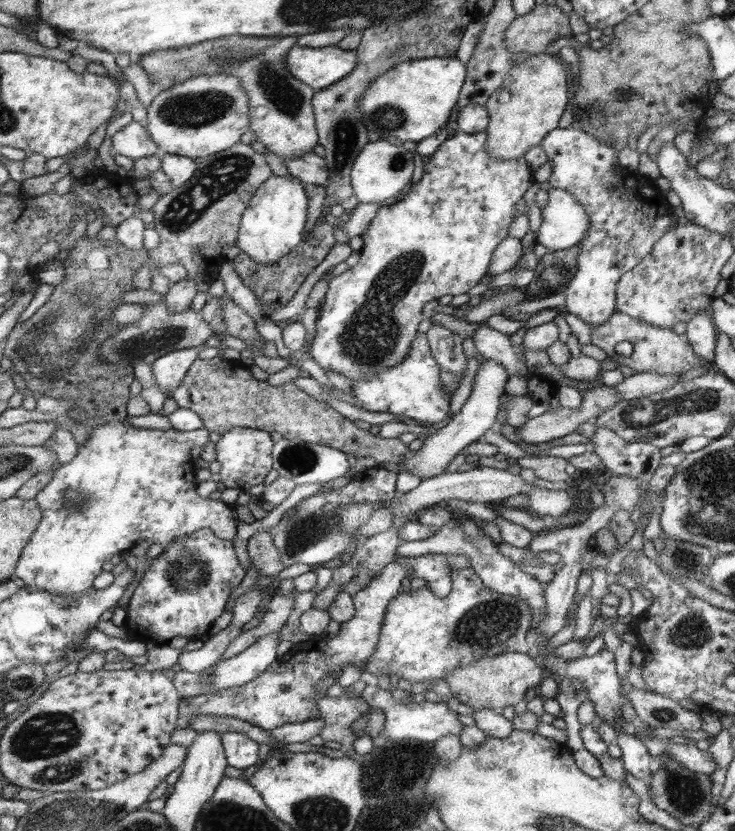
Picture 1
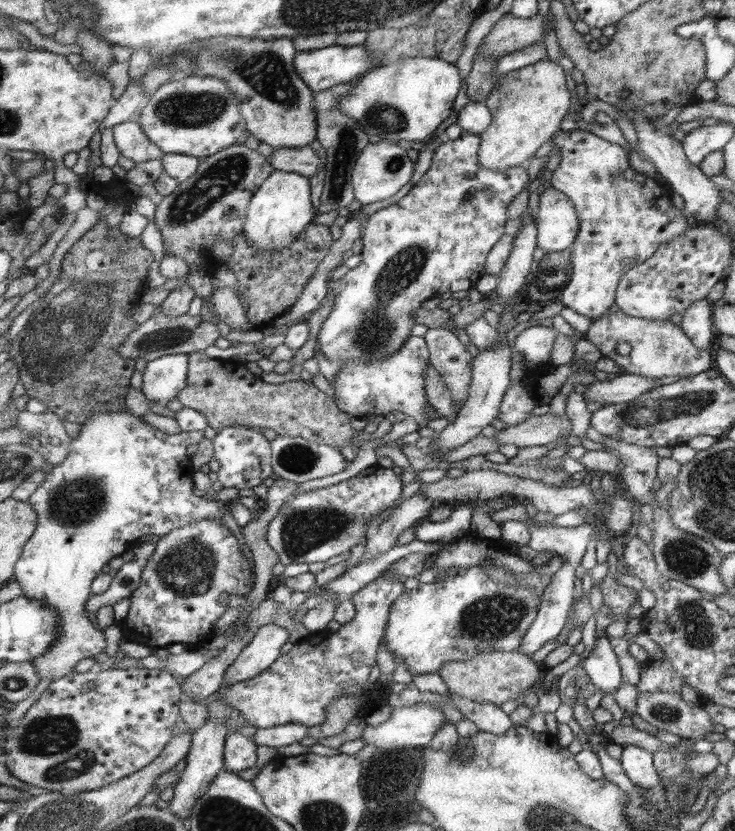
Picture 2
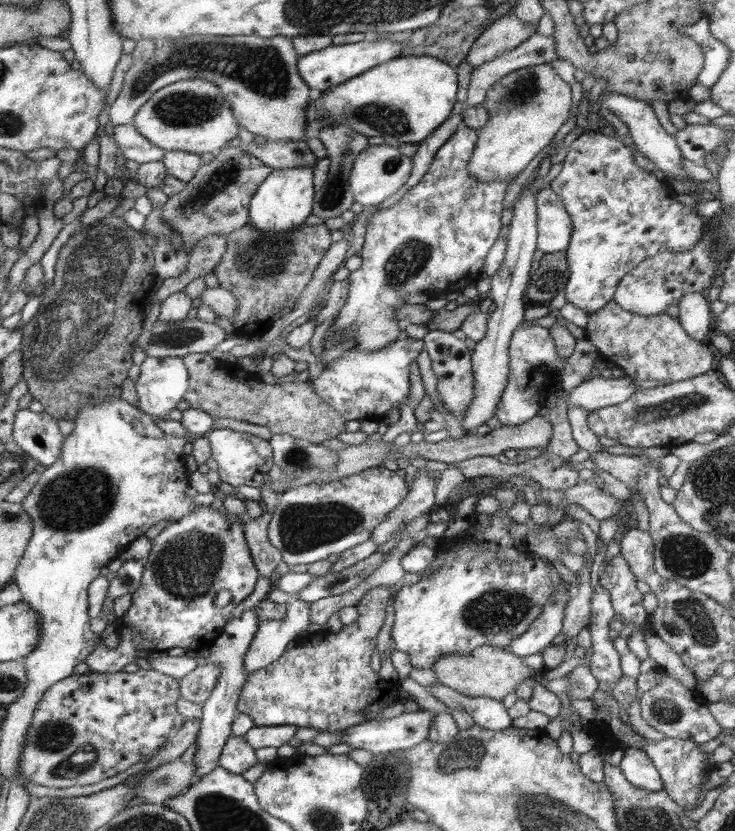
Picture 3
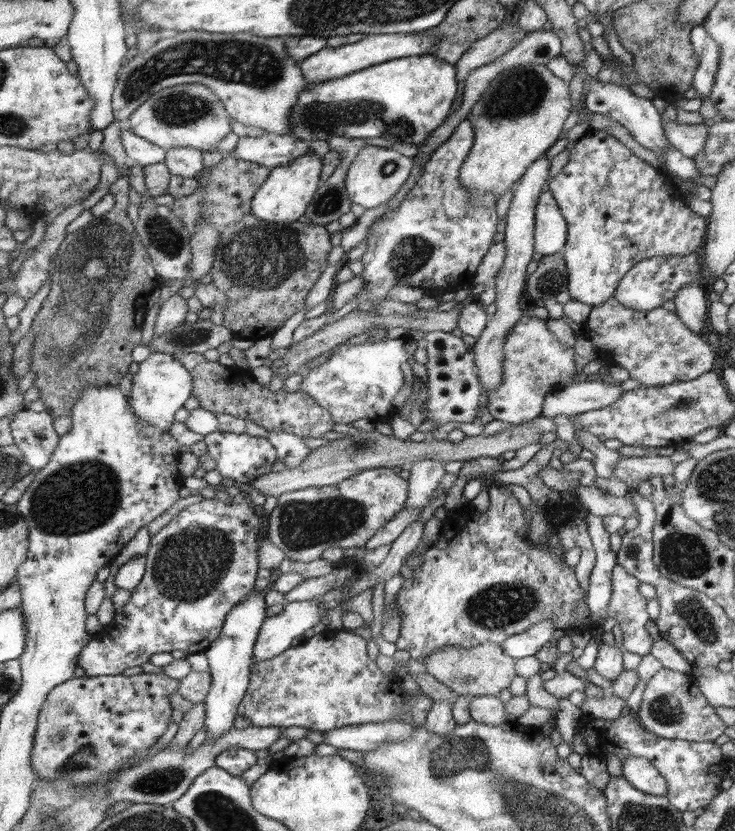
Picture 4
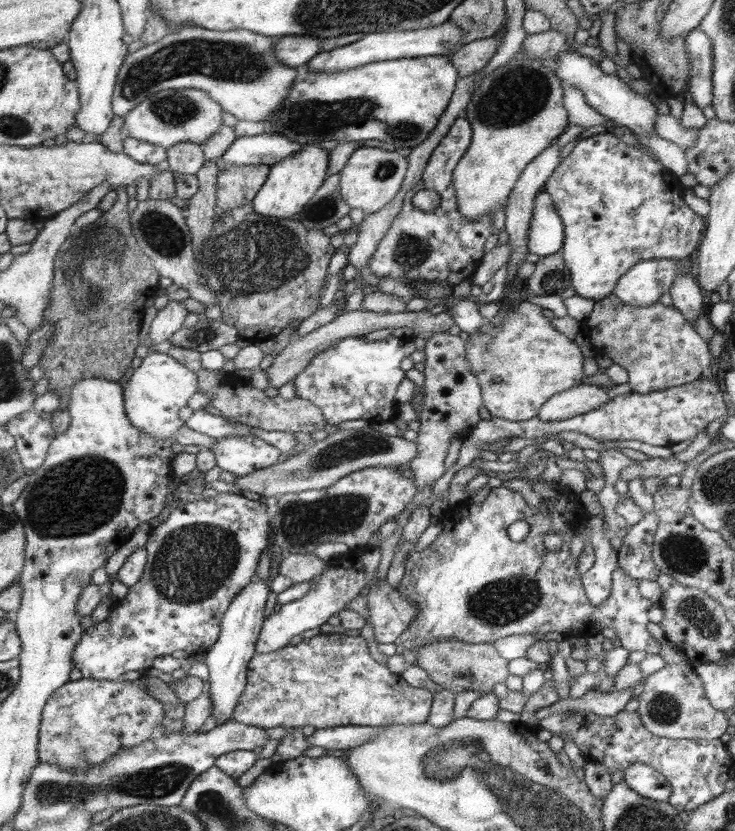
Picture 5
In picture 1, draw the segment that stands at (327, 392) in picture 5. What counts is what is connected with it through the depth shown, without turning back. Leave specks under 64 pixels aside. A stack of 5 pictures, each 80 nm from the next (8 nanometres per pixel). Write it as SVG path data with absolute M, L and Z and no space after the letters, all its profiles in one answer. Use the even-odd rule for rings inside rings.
M420 333L413 341L409 356L400 364L379 374L354 380L352 395L362 404L362 410L390 412L398 417L408 417L417 424L439 427L442 421L446 422L449 418L450 399L453 395L441 391L443 387L439 374L442 370L437 359L433 357L428 335Z

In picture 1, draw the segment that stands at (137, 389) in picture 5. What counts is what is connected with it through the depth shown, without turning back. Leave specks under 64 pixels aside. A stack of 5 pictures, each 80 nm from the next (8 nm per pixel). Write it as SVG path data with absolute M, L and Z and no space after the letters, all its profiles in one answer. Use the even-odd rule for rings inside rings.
M199 347L175 350L152 362L152 370L160 390L172 392L183 381L183 376L198 358Z

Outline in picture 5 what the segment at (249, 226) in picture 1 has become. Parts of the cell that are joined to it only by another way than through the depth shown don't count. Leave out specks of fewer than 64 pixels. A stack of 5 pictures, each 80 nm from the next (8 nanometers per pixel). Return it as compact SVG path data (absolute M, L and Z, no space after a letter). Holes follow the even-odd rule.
M304 145L293 156L270 167L266 183L253 199L252 207L258 214L271 218L291 219L312 201L329 176L330 152L319 145Z

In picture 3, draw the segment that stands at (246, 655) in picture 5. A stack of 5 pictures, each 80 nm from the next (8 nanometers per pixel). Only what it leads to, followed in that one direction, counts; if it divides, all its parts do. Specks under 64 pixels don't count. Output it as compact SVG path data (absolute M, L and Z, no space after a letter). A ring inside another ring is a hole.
M256 607L244 610L240 617L230 618L224 632L214 642L214 646L208 648L206 653L209 662L218 666L221 672L214 691L210 694L208 701L203 704L201 728L197 734L196 755L194 756L198 770L194 779L202 778L220 765L222 750L225 749L226 741L232 736L231 724L238 714L238 698L241 697L242 689L245 688L245 684L249 680L249 672L245 668L246 653L253 645L255 635L261 626Z

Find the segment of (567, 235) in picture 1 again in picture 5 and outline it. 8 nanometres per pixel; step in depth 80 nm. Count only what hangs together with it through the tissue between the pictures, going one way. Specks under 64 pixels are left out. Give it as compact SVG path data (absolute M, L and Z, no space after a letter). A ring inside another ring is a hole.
M545 190L534 199L532 221L528 233L528 250L540 257L556 254L563 245L564 225L554 202Z

